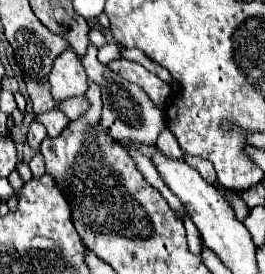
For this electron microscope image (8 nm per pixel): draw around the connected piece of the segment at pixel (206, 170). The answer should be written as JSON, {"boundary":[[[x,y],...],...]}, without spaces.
{"boundary":[[[185,154],[183,156],[185,158],[185,162],[189,164],[189,166],[193,166],[193,168],[197,168],[199,170],[199,174],[209,182],[209,184],[217,184],[217,178],[215,178],[215,170],[213,170],[213,164],[209,164],[207,160],[203,160],[203,158],[197,158],[197,156],[189,156],[189,154]]]}

